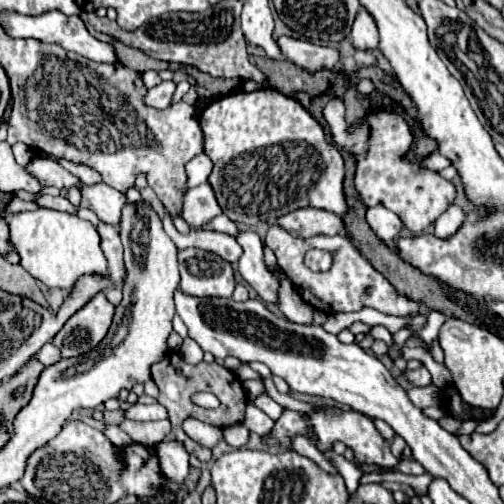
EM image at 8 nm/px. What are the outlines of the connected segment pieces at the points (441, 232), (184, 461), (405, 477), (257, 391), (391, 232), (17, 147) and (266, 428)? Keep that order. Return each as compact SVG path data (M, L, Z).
M450 204L448 210L434 222L434 226L436 226L436 232L434 234L438 238L450 238L462 226L464 218L466 218L464 210L460 206L456 206L456 204Z
M170 440L170 442L160 442L158 444L158 458L160 458L160 468L162 472L176 480L182 482L189 472L189 454L182 442Z
M386 472L384 480L392 480L392 482L400 482L400 484L408 484L408 486L414 490L414 494L420 498L420 496L426 494L426 490L428 490L428 486L432 484L434 476L428 474L428 472L422 474L422 476L410 476L410 474L400 474L400 472Z
M244 380L242 382L242 386L244 386L244 390L246 390L246 394L248 394L248 398L250 400L254 400L254 398L258 398L260 394L264 394L266 390L264 390L264 382L262 380Z
M384 206L368 208L366 220L368 220L372 232L374 232L384 244L388 244L388 246L394 242L394 238L400 234L400 228L402 228L400 218L398 218L394 212L390 212L388 208L384 208Z
M16 142L14 146L12 146L12 152L14 152L14 158L16 158L16 162L18 164L28 164L28 160L32 158L32 152L30 152L30 148L26 146L26 144L22 144L22 142Z
M248 400L248 406L246 406L246 418L244 418L244 424L248 426L250 432L256 432L260 436L270 436L272 428L274 428L274 420L268 418L260 408L254 406L254 402Z

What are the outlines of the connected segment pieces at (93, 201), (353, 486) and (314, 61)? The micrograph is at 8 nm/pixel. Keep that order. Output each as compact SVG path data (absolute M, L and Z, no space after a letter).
M98 182L92 186L82 184L80 194L82 194L82 200L80 200L82 208L92 210L106 224L112 224L112 226L118 224L122 208L126 204L124 194L120 194L118 190L112 190L104 182Z
M326 450L326 452L322 452L322 454L324 454L324 458L338 470L338 474L346 480L346 488L348 488L348 492L354 494L354 492L358 490L358 486L360 486L360 478L362 478L362 472L356 468L356 464L348 462L344 456L338 456L338 454L332 452L332 450Z
M282 36L278 40L278 46L290 62L294 62L296 66L300 66L308 72L334 70L340 62L338 50L316 46L316 44L306 42L306 40L294 40L294 38Z

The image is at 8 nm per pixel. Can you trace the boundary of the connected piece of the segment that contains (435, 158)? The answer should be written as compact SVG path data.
M434 152L434 154L430 154L430 156L424 160L424 166L430 168L430 170L444 170L444 168L452 166L452 160L448 160L446 156Z

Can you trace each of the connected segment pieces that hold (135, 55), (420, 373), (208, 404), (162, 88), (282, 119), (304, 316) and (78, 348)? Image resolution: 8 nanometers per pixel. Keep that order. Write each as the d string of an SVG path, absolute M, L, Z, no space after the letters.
M112 42L112 48L114 48L114 54L118 58L120 64L124 64L126 68L130 70L136 70L136 72L146 72L146 70L160 70L173 69L173 64L168 62L160 62L156 58L148 58L144 52L140 50L132 50L130 46L124 46L120 42Z
M404 370L402 372L402 376L404 376L404 380L408 380L412 386L428 386L428 382L430 382L430 374L428 374L428 370Z
M196 392L192 394L192 402L202 406L202 408L218 408L220 406L220 400L214 396L214 394L208 394L208 392Z
M160 82L146 94L146 104L152 108L168 108L172 104L172 94L176 92L174 82Z
M274 88L256 92L236 90L214 100L200 116L204 132L204 154L212 158L214 170L208 182L214 188L216 200L224 214L240 224L254 226L258 222L274 224L280 216L298 208L322 208L344 216L348 212L344 196L344 160L336 146L326 142L322 126L294 98L284 96Z
M264 246L264 262L266 262L268 270L274 274L274 278L280 282L280 286L278 286L278 304L276 304L278 310L292 322L302 325L312 324L314 308L294 290L292 282L288 280L284 270L280 270L280 266L276 262L276 256L268 246Z
M102 292L90 298L78 312L74 312L62 330L54 338L54 346L60 348L62 358L86 354L96 348L106 336L114 316L114 306Z

